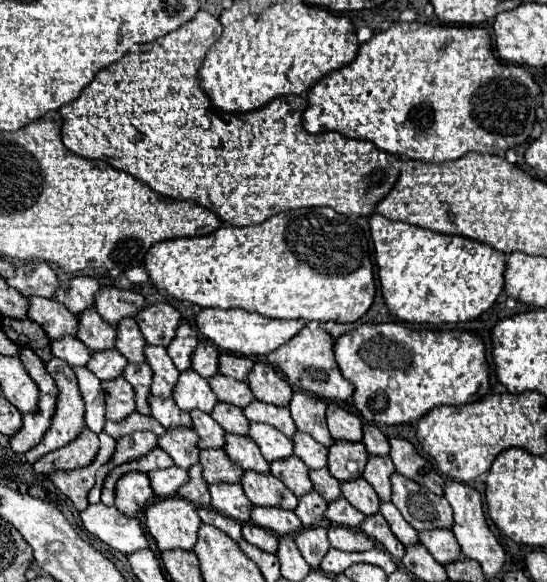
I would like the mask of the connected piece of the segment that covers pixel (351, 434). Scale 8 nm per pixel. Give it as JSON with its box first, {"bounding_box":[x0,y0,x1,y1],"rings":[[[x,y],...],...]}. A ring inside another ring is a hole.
{"bounding_box":[327,402,363,442],"rings":[[[333,402],[327,404],[327,426],[329,426],[329,432],[335,440],[361,442],[361,438],[363,438],[361,420],[355,414],[335,406]]]}

